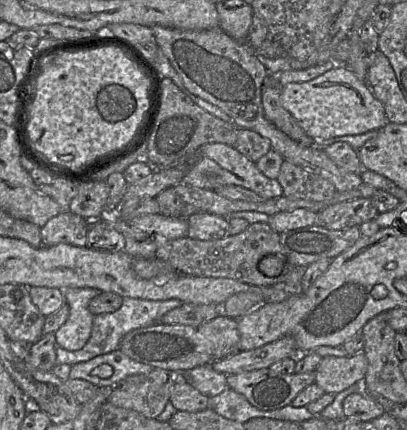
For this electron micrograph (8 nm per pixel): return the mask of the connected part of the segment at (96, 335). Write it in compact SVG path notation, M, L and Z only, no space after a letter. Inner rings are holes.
M124 297L121 307L115 312L94 316L90 338L82 349L77 351L67 351L57 346L56 363L72 366L80 362L91 360L99 355L113 352L119 348L121 341L129 332L158 323L166 313L182 304L183 302L178 299L157 301Z

